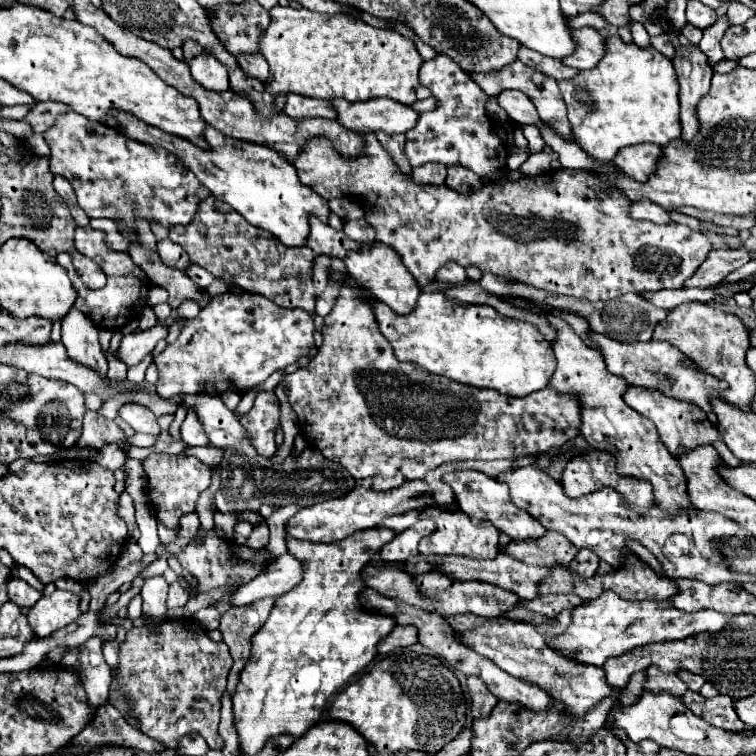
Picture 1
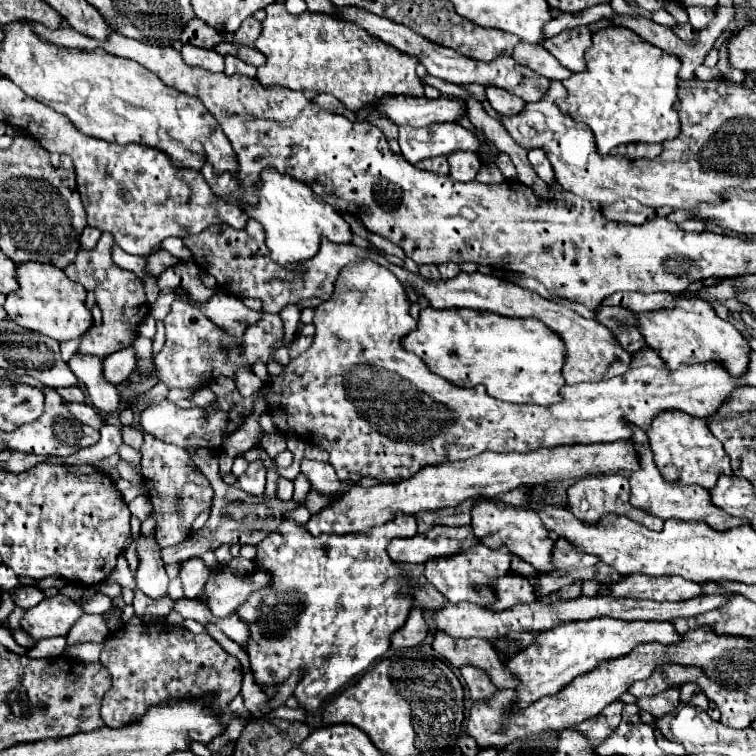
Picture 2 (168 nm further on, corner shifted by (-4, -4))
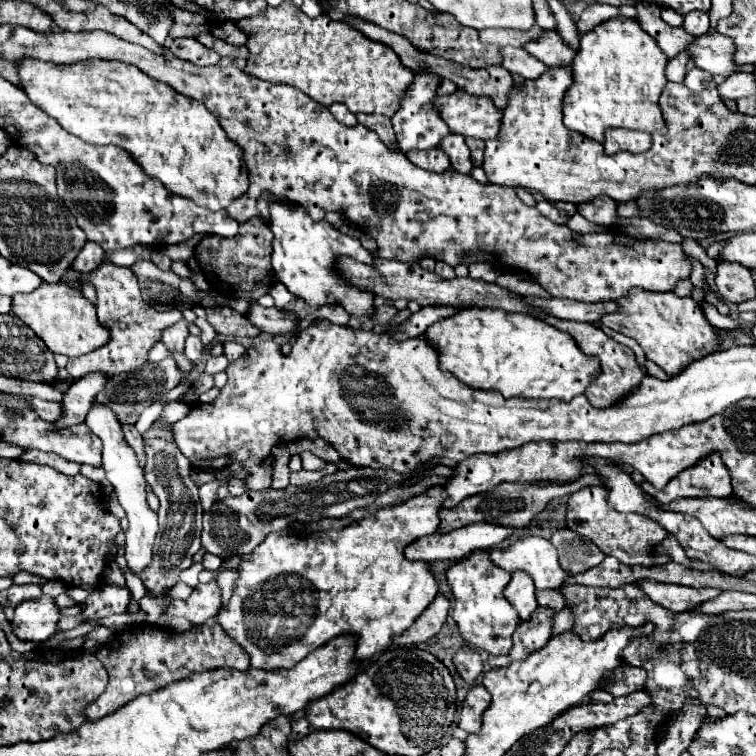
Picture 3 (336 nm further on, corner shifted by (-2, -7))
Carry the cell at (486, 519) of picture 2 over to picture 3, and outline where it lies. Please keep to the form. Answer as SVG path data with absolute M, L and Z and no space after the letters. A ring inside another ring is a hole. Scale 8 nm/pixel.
M526 536L504 550L492 550L490 560L508 572L522 570L530 574L538 590L560 588L568 578L558 564L556 548L550 540L540 536Z

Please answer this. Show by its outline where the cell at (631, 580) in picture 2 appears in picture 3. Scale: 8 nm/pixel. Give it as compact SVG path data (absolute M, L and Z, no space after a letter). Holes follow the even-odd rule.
M640 580L636 586L658 606L672 610L672 612L684 612L684 610L694 610L698 604L716 598L720 592L710 590L698 590L690 586L680 586L680 584L664 584L664 582L654 582L654 580Z

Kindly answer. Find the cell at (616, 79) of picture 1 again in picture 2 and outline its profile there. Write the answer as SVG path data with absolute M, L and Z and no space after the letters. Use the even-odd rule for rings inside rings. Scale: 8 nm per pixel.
M612 25L592 35L592 47L584 57L584 73L572 73L564 81L568 89L564 113L592 129L602 155L626 143L662 143L678 137L680 121L674 103L680 59L676 55L646 43L630 29Z

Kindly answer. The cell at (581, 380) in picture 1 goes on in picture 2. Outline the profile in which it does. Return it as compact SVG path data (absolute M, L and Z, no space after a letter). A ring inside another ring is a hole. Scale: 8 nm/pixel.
M632 429L634 431L634 443L636 443L636 451L640 455L640 469L632 473L632 497L630 503L638 509L644 509L656 517L662 519L682 519L682 521L704 521L706 525L710 525L716 531L728 531L732 527L740 527L748 521L732 517L728 513L724 513L720 507L716 507L710 499L710 493L698 485L674 485L674 483L666 483L664 477L660 477L660 471L656 469L656 463L652 459L652 451L648 445L648 437L644 431L640 429Z

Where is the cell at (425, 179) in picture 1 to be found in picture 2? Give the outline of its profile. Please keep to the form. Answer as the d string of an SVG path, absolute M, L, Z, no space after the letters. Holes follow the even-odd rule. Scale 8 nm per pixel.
M430 157L428 161L418 161L416 165L418 165L420 169L424 169L424 171L448 175L448 161L446 161L446 157Z

